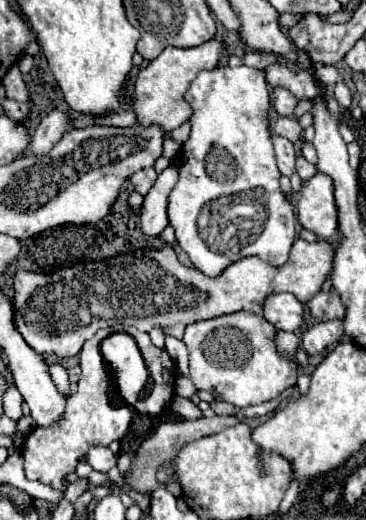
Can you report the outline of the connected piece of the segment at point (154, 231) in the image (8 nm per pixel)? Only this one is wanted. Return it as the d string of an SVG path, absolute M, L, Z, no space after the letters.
M167 167L159 173L155 185L143 199L141 209L141 229L145 235L159 235L167 225L167 199L169 191L173 191L179 175L175 167Z

